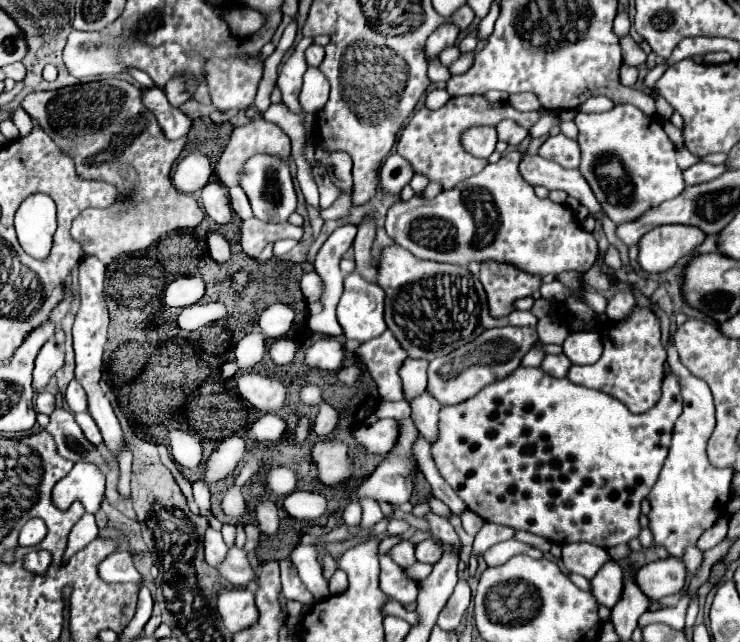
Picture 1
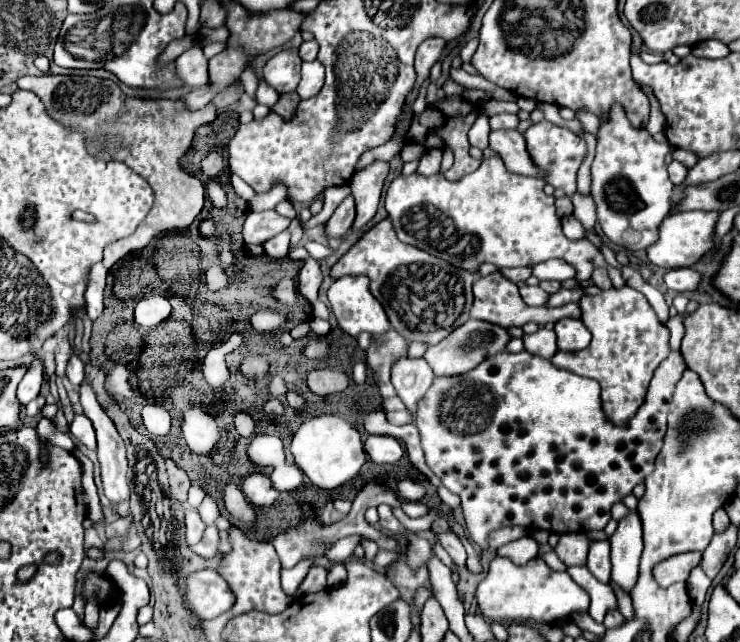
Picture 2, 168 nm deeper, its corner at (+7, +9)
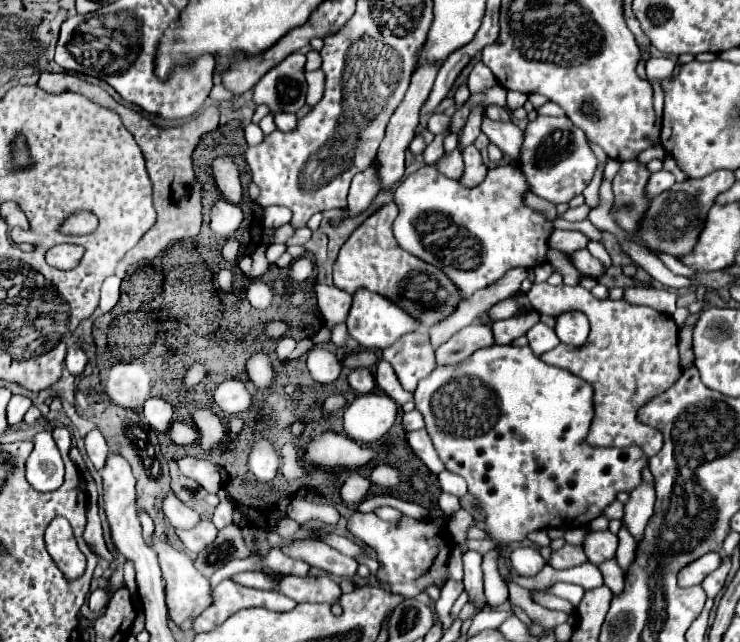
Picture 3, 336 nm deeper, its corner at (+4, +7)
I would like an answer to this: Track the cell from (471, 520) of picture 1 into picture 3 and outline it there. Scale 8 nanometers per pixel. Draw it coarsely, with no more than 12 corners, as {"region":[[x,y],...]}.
{"region":[[454,473],[438,475],[440,489],[456,497],[466,495],[466,483]]}

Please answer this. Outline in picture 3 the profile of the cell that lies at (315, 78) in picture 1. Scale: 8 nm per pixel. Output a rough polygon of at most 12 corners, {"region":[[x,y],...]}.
{"region":[[308,71],[306,103],[316,105],[324,95],[324,71]]}

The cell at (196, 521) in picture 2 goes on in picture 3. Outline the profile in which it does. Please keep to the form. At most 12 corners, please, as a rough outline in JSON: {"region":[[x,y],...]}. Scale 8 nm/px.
{"region":[[174,495],[164,499],[164,515],[176,529],[192,529],[200,515]]}

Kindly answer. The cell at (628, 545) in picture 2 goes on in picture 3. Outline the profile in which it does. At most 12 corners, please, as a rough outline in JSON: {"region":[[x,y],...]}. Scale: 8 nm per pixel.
{"region":[[640,483],[622,523],[640,543],[654,509],[654,485]]}

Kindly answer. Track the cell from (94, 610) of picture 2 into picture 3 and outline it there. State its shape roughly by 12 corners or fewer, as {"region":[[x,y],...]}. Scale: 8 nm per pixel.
{"region":[[110,585],[96,589],[88,597],[90,611],[106,607]]}

